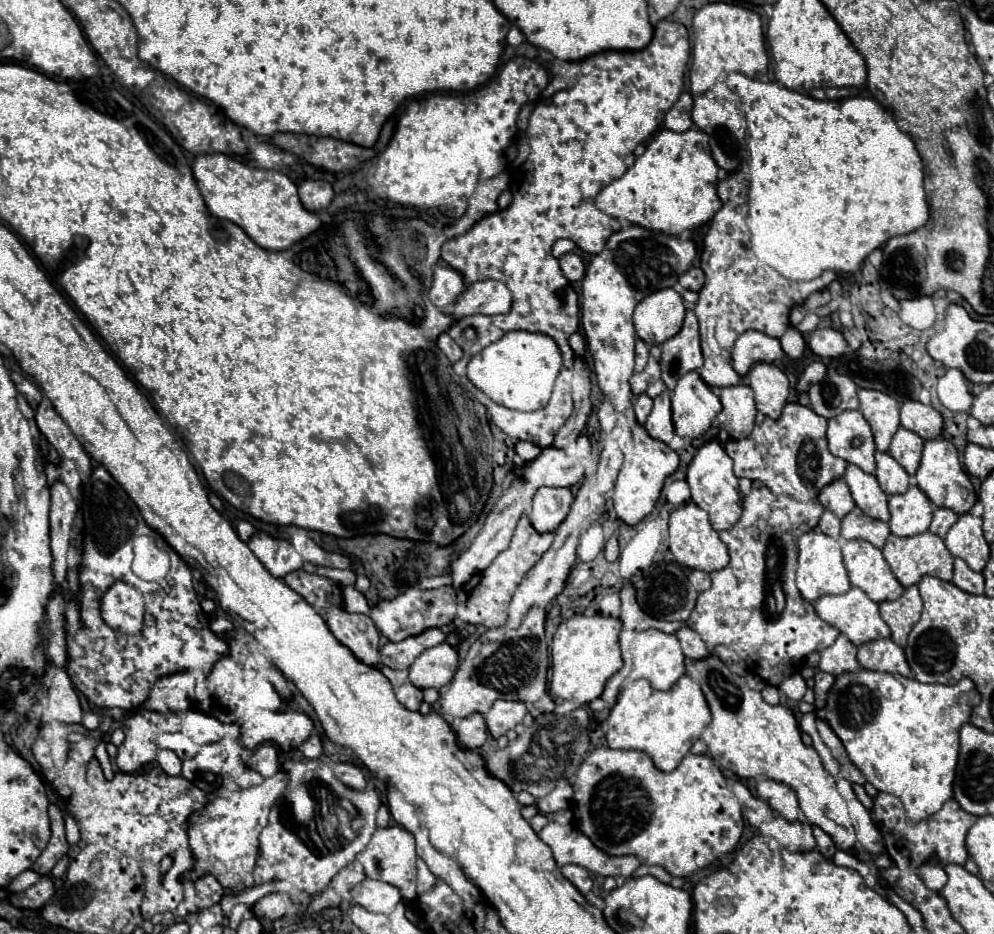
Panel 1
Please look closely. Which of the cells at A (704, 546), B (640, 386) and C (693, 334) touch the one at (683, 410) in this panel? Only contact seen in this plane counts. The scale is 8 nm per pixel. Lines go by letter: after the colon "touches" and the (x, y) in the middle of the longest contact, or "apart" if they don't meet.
A: apart
B: apart
C: touches (681, 376)

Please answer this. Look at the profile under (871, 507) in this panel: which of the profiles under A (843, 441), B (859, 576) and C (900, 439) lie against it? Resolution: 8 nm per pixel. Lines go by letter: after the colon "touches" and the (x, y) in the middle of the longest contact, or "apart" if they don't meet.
A: touches (860, 468)
B: apart
C: apart

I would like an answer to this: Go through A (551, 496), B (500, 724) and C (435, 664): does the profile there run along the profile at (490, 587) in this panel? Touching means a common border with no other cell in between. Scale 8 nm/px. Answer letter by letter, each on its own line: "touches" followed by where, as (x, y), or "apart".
A: touches (534, 528)
B: apart
C: apart

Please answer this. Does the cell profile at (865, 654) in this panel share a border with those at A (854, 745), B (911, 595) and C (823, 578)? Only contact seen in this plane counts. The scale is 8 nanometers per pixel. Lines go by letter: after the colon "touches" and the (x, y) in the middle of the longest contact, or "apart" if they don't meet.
A: touches (886, 671)
B: touches (896, 642)
C: apart

